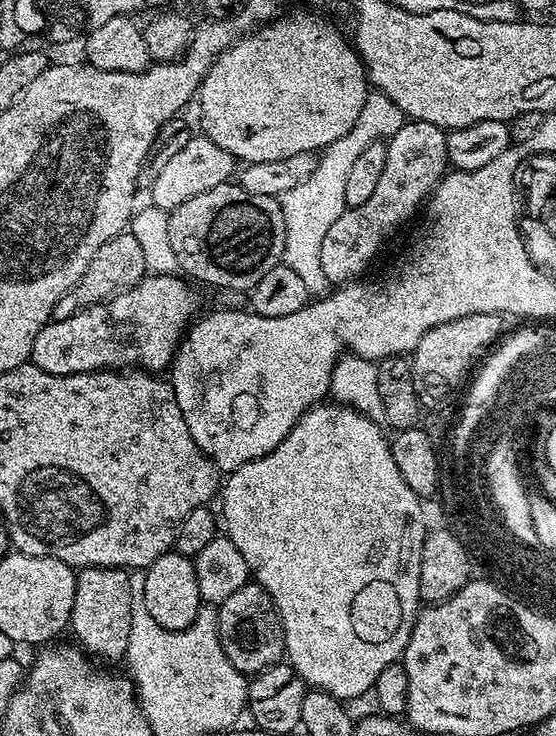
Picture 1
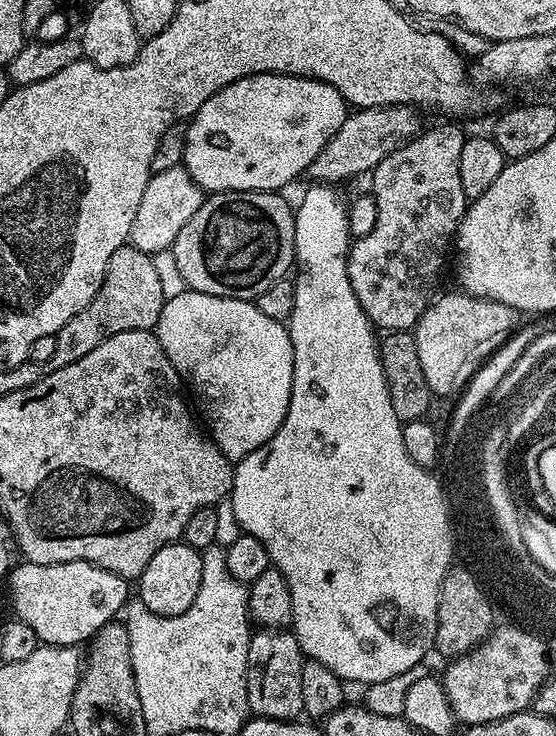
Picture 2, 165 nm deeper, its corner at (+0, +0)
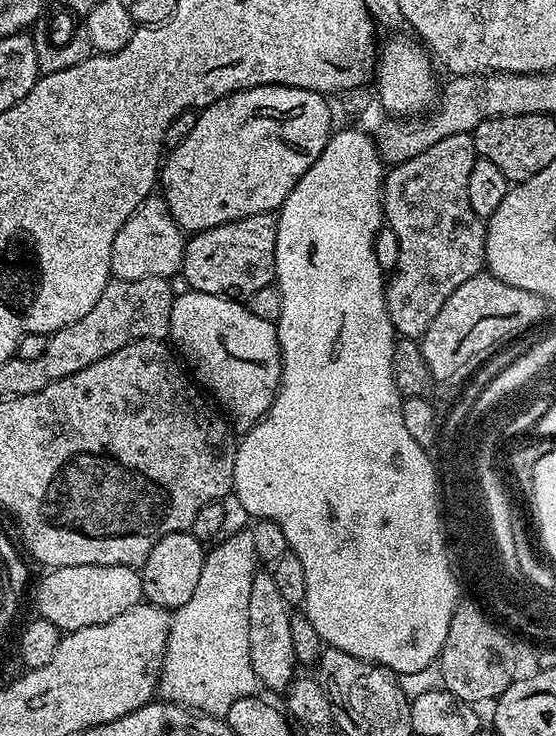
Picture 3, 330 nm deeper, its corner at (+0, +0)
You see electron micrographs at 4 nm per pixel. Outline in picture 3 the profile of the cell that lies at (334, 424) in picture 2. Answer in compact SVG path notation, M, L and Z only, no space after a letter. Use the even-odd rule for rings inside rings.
M344 128L341 132L339 129L328 137L322 154L310 166L310 170L302 174L294 190L278 209L274 286L282 298L280 318L275 321L280 343L280 386L276 389L276 397L268 413L251 425L245 431L248 433L237 443L232 487L234 496L240 499L241 506L252 518L272 520L282 526L282 534L286 534L289 549L298 562L302 562L302 570L306 570L306 598L302 611L306 618L310 618L314 630L318 630L325 645L346 650L346 654L354 654L354 658L369 660L386 666L391 672L403 674L424 672L431 664L433 667L439 661L446 634L450 630L450 620L458 603L458 576L446 569L444 552L440 548L440 532L436 532L436 500L432 500L432 494L438 488L438 468L429 449L418 446L418 442L414 442L414 438L410 438L410 433L406 431L406 422L402 422L404 400L396 389L392 373L398 333L388 317L384 297L386 272L380 268L374 252L375 238L384 220L382 193L385 175L386 168L372 136L356 128Z

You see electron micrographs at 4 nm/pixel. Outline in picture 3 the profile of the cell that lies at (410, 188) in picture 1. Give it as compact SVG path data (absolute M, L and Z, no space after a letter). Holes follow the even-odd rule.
M463 132L462 134L450 134L450 138L442 138L442 142L434 142L434 146L430 146L430 150L422 150L422 154L414 154L414 158L410 158L401 164L391 165L387 169L382 193L384 220L387 227L392 228L396 239L400 243L400 253L395 268L387 277L384 297L386 298L390 322L396 327L396 331L401 337L419 338L423 336L426 326L430 326L430 322L434 322L434 314L438 314L438 310L442 310L442 302L446 302L446 298L450 298L450 294L454 294L454 290L458 290L458 286L462 286L462 282L474 278L485 267L484 229L486 224L482 217L474 214L474 210L470 210L470 194L466 194L466 182L470 178L470 166L474 166L477 159L476 147L472 145L471 135Z

